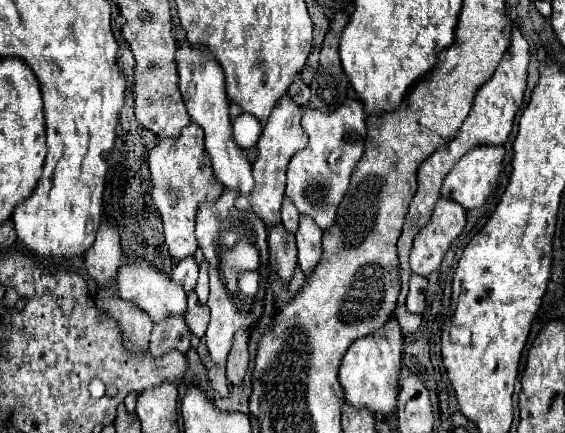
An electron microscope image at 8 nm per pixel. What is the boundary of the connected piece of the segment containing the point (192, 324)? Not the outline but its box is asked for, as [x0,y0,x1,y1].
[185,290,209,338]

